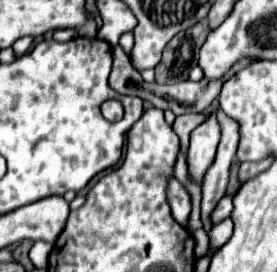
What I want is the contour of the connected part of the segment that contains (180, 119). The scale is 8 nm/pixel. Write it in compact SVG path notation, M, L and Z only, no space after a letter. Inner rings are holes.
M186 113L186 115L178 115L174 121L174 131L180 137L180 145L182 145L182 153L187 155L189 147L189 137L192 129L196 129L202 121L206 119L204 113Z

